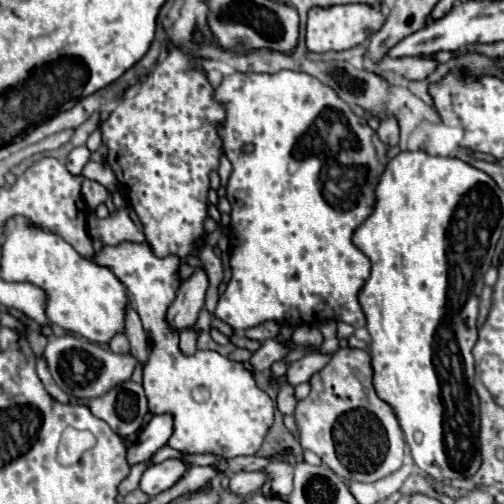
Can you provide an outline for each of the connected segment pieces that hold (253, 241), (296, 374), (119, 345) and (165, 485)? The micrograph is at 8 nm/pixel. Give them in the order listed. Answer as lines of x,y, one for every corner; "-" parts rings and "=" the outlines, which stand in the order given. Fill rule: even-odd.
278,71
278,73
234,73
230,77
224,77
220,87
216,89
216,99
224,103
226,107
226,121
220,127
220,137
224,143
224,155
232,161
232,175
226,187
226,197
232,205
234,223
230,221
230,239
232,239
232,279
226,287
226,291
220,295
220,301
216,305
216,317
228,323
234,331
246,331
250,327
256,327
264,321
276,321
280,325
300,327
300,325
318,325
320,321
344,321
352,327
364,327
364,313
360,311
360,303
356,299
360,287
370,275
370,259
352,243
354,231
370,217
376,203
376,187
380,183
380,177
388,165
386,145
378,139
376,131
368,127
364,117
358,117
352,113
348,103
344,103
332,87
320,83
316,77
308,73
296,73
296,71
-
252,143
254,149
248,153
244,151
244,145
=
308,353
306,357
302,357
300,361
290,363
290,369
286,373
286,381
290,385
300,385
306,383
316,371
320,371
320,367
324,367
324,363
328,363
330,355
320,355
320,353
=
116,335
116,337
110,341
110,351
112,351
112,353
118,353
118,355
126,355
126,353
130,351
130,345
128,345
126,335
=
166,459
158,465
152,465
144,471
140,479
140,491
144,491
148,497
156,497
158,493
170,489
180,475
184,475
186,465
178,459

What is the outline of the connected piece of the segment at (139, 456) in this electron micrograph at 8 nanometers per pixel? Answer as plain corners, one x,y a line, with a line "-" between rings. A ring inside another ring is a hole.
154,415
146,429
140,431
138,441
128,447
128,463
142,463
148,461
158,449
162,449
174,431
172,415

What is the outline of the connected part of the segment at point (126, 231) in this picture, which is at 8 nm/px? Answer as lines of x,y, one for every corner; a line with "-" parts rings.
126,207
116,213
110,213
106,219
98,219
94,213
88,217
88,233
92,239
100,239
104,245
118,245
124,241
144,243
144,233
128,217

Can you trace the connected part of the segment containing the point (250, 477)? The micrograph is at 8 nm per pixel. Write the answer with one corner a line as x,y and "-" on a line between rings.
252,471
252,473
236,473
230,477
230,491
238,497
252,495
260,489
260,483
264,483
264,473
262,471

